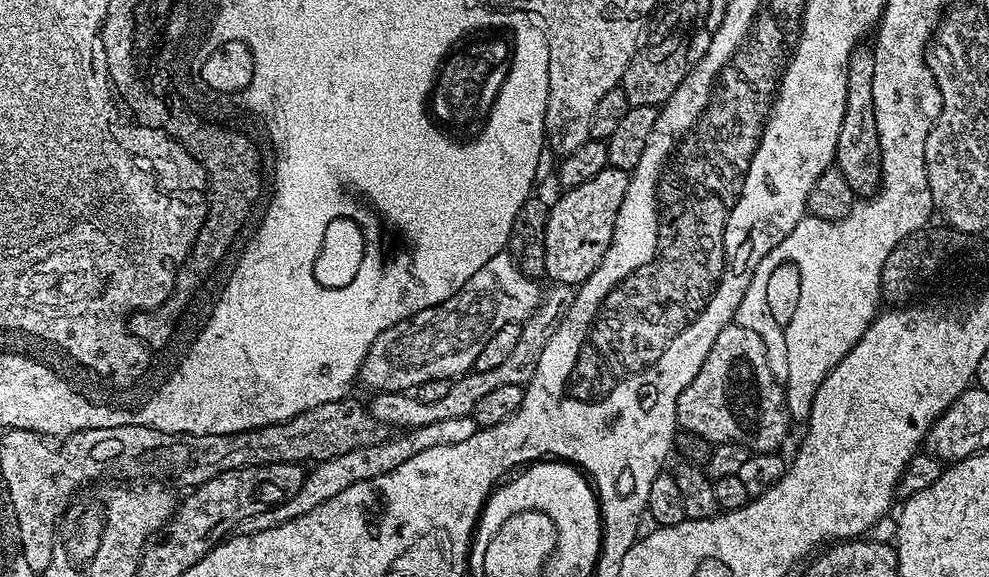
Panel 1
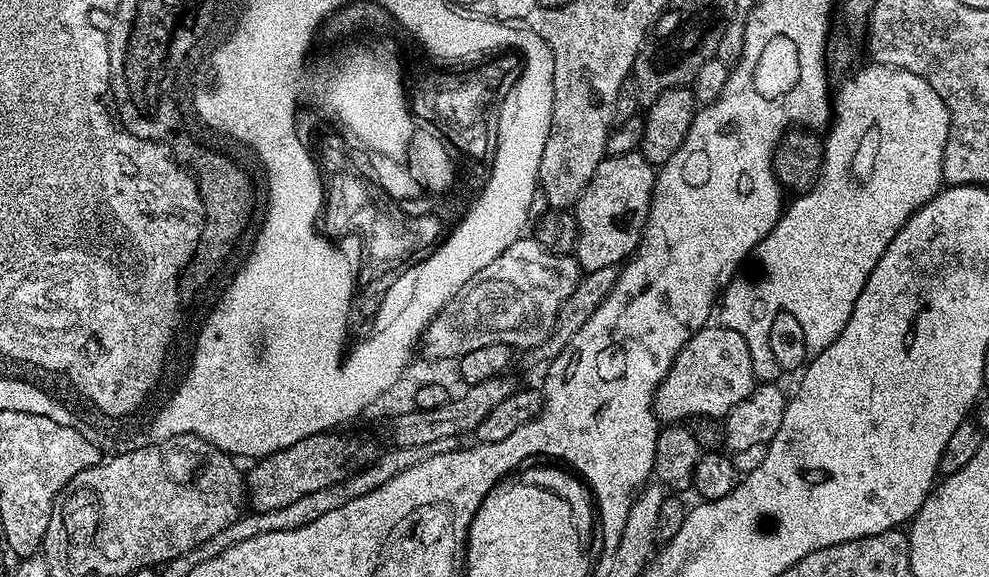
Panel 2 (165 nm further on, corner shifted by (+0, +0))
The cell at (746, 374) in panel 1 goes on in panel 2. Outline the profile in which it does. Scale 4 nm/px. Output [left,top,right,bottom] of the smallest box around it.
[654,326,758,422]

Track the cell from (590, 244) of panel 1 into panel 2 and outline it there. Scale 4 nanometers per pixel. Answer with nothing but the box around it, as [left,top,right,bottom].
[574,151,657,273]

